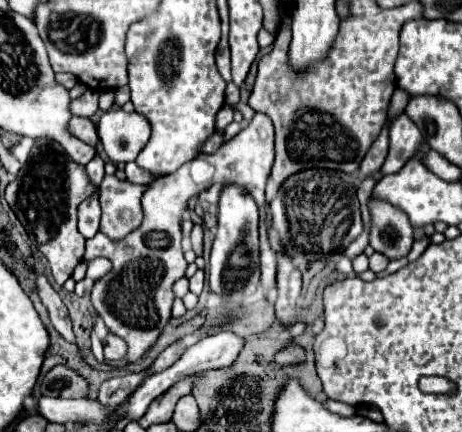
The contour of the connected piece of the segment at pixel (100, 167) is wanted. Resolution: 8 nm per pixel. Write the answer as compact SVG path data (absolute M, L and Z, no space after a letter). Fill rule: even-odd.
M96 155L96 157L86 165L86 171L88 171L88 177L92 179L92 183L94 183L94 185L100 185L102 179L104 179L104 161L102 161L102 157Z

